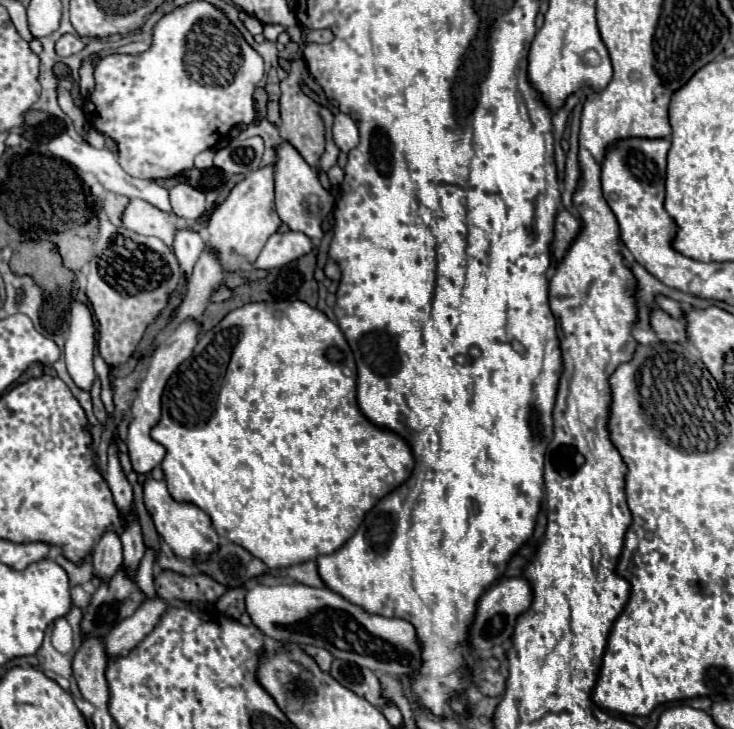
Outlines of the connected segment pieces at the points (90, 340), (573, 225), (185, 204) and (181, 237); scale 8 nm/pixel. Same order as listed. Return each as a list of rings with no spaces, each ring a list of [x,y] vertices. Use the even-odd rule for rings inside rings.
[[[73,303],[69,339],[65,343],[63,353],[69,375],[81,389],[91,389],[95,379],[93,351],[95,351],[93,315],[85,303]]]
[[[561,209],[557,215],[555,215],[555,239],[553,239],[553,255],[557,261],[563,259],[567,247],[571,245],[571,241],[575,239],[575,235],[579,233],[581,229],[581,223],[567,211],[567,209]]]
[[[177,183],[173,189],[169,189],[169,199],[173,211],[191,223],[199,219],[207,209],[205,193],[187,183]]]
[[[191,229],[179,231],[175,235],[175,257],[179,259],[179,267],[181,267],[181,273],[183,273],[185,281],[189,281],[193,265],[197,263],[203,247],[205,247],[203,239],[199,237],[199,233],[195,233]]]

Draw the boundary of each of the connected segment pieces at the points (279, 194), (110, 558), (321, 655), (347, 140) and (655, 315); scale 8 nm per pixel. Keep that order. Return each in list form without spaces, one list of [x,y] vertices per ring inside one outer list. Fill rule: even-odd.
[[[283,143],[277,149],[277,161],[275,161],[275,203],[277,203],[277,213],[281,221],[291,229],[305,233],[307,237],[319,241],[323,237],[321,231],[321,221],[331,213],[333,209],[333,195],[327,191],[317,173],[305,163],[305,159],[289,145]]]
[[[109,531],[99,539],[99,543],[95,547],[93,575],[99,577],[101,581],[107,581],[119,571],[121,561],[123,561],[123,547],[119,541],[119,535]]]
[[[305,647],[305,651],[307,651],[311,657],[315,657],[315,661],[319,663],[319,667],[321,667],[323,671],[329,671],[331,663],[335,661],[335,657],[333,657],[327,649],[323,649],[323,647]]]
[[[337,113],[337,115],[335,115],[333,141],[335,141],[335,145],[337,145],[343,153],[349,153],[349,151],[359,143],[357,123],[355,123],[349,115],[345,115],[345,113]]]
[[[655,309],[651,313],[651,325],[661,341],[671,341],[671,343],[685,343],[687,341],[687,327],[681,319],[675,319],[667,315],[661,309]]]

